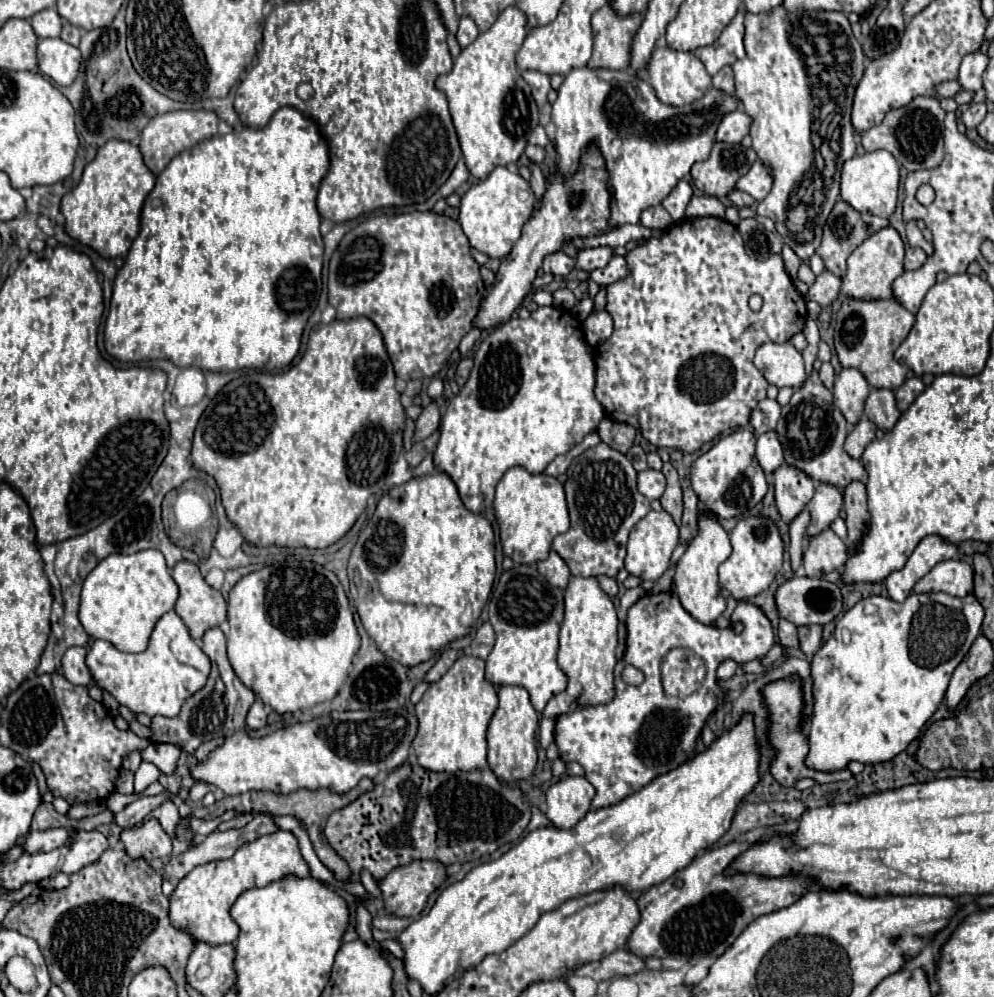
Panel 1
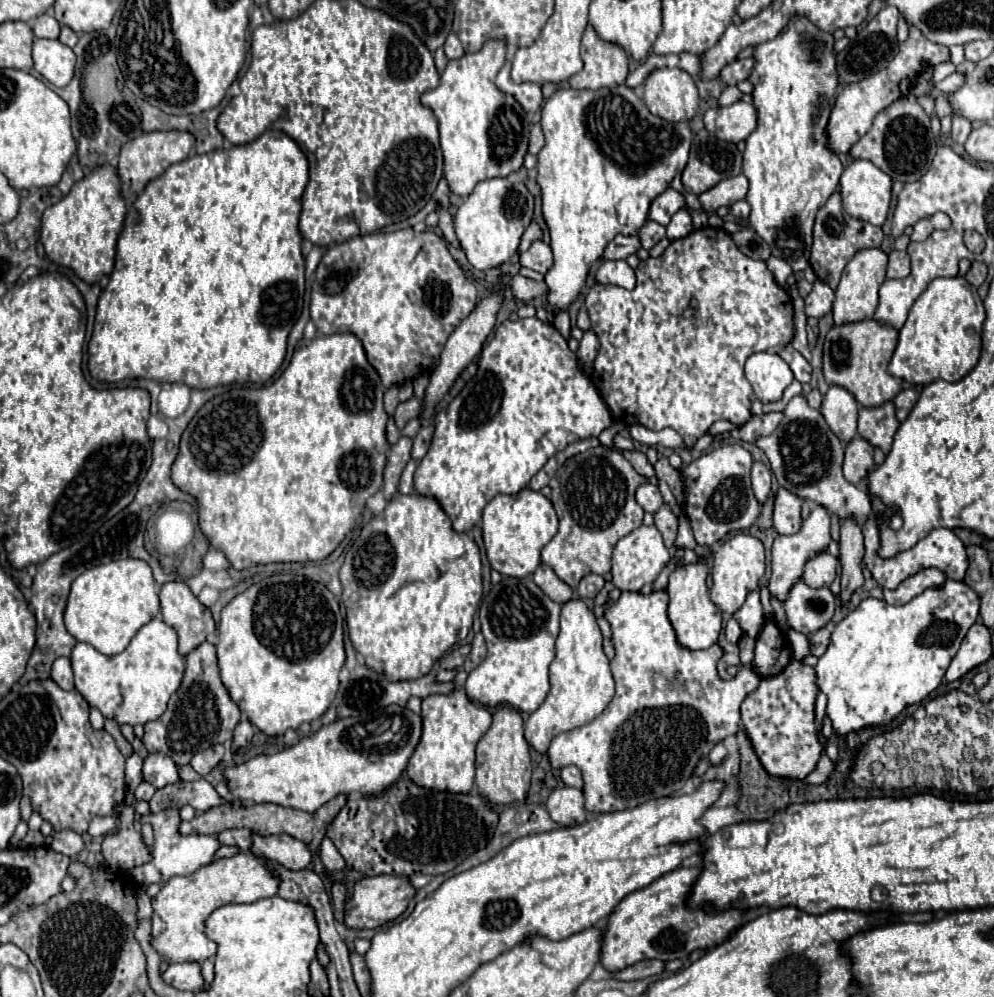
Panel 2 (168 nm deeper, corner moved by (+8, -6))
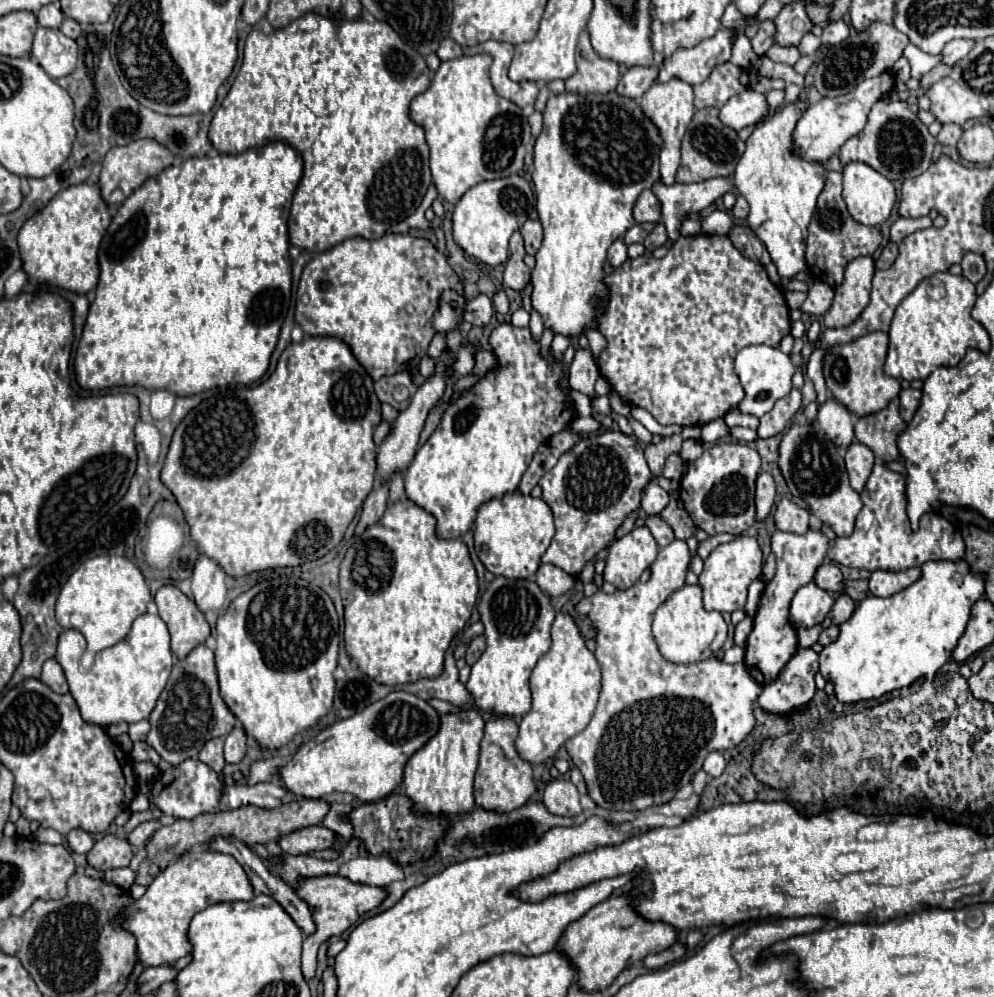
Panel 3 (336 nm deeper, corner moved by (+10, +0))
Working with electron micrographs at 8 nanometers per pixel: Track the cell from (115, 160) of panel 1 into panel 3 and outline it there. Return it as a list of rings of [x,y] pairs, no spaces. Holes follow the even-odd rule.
[[[77,184],[61,190],[41,212],[19,230],[17,246],[23,272],[33,284],[51,284],[75,294],[87,294],[97,286],[97,250],[111,222],[109,208],[101,202],[97,184]]]

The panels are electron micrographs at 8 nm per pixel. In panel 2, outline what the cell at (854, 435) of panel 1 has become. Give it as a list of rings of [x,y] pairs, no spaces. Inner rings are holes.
[[[855,436],[845,446],[845,462],[843,462],[845,478],[849,482],[853,482],[853,484],[859,484],[873,466],[875,466],[875,462],[873,462],[873,446],[865,438]]]

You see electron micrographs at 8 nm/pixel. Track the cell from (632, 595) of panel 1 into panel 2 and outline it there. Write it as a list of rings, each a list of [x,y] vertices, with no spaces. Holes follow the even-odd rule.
[[[641,524],[637,530],[623,536],[613,550],[613,584],[621,591],[640,591],[643,584],[651,584],[659,572],[671,560],[671,552],[665,548],[661,532],[655,526]]]

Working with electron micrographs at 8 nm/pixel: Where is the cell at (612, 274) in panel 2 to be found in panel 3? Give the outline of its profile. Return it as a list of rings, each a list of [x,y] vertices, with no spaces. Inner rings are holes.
[[[617,238],[617,240],[611,244],[607,260],[609,260],[609,264],[611,264],[613,268],[621,266],[621,264],[627,260],[627,244],[623,242],[623,238]]]

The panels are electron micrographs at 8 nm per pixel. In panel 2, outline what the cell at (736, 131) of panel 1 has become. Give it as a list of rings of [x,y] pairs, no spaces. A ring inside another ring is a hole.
[[[735,102],[731,106],[717,106],[707,110],[703,122],[705,128],[719,140],[737,144],[741,140],[747,140],[747,136],[755,130],[757,112],[753,104]]]

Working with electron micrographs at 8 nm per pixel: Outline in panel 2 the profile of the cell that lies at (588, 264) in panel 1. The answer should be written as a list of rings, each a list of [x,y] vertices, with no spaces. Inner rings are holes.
[[[615,236],[603,252],[601,260],[625,260],[629,254],[637,252],[641,248],[637,236]]]

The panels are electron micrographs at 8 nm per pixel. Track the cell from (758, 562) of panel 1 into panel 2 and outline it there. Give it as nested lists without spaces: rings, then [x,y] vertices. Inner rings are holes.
[[[737,532],[733,534],[729,540],[725,540],[723,544],[719,544],[715,548],[713,554],[713,564],[711,564],[711,578],[713,578],[713,586],[711,586],[711,600],[717,608],[721,608],[723,612],[733,614],[735,610],[739,610],[747,598],[749,592],[759,588],[759,580],[765,574],[765,548],[763,542],[755,536]]]

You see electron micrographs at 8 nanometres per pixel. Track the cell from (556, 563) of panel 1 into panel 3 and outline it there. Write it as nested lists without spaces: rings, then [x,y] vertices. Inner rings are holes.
[[[541,564],[537,570],[537,586],[549,596],[561,596],[569,592],[573,584],[575,578],[553,564]]]

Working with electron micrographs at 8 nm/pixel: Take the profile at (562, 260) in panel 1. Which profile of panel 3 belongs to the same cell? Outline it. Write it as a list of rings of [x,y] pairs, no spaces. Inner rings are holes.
[[[527,220],[521,228],[521,236],[525,240],[525,250],[527,254],[535,256],[539,246],[541,246],[541,240],[543,240],[543,228],[541,228],[541,222],[539,220]]]

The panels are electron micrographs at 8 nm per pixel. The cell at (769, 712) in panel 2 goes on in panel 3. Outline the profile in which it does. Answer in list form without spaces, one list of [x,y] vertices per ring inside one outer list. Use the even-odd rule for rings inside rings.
[[[799,648],[781,674],[763,688],[757,704],[773,714],[791,714],[801,710],[815,694],[815,672],[819,654],[813,648]]]

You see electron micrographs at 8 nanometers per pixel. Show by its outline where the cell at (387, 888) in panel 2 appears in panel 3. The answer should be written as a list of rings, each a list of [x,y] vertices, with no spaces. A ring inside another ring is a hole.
[[[315,876],[315,878],[299,878],[299,880],[301,880],[301,886],[295,888],[295,894],[303,902],[307,902],[307,906],[313,914],[315,928],[317,928],[311,936],[307,936],[303,940],[303,960],[301,960],[303,976],[313,978],[315,968],[317,968],[319,944],[325,942],[329,936],[343,934],[351,924],[357,922],[357,918],[363,912],[377,908],[385,898],[385,890],[377,888],[377,886],[361,886],[355,882],[349,882],[347,878],[341,878],[341,876]]]

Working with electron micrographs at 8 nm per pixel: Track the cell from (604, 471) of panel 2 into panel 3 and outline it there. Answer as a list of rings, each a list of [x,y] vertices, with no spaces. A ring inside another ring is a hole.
[[[605,430],[581,438],[567,450],[559,462],[539,480],[543,500],[549,504],[555,520],[555,536],[547,552],[541,556],[543,564],[553,564],[571,576],[577,576],[585,562],[589,562],[601,548],[605,548],[617,526],[629,512],[637,510],[641,490],[651,480],[649,466],[643,456],[643,446],[637,438],[625,436],[619,430]]]

